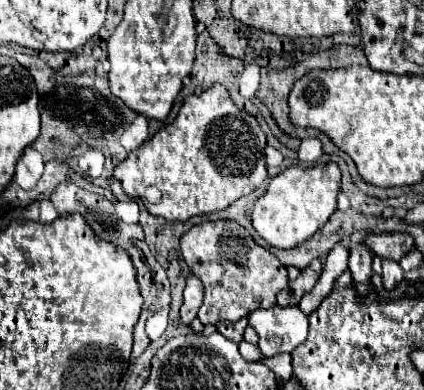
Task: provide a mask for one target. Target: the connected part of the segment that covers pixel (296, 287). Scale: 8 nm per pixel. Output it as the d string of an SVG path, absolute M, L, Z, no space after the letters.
M314 258L314 262L310 262L310 266L306 266L296 280L288 282L288 286L278 292L278 296L276 296L278 306L300 304L302 296L308 294L314 288L314 284L318 282L318 278L322 274L322 268L324 268L324 262L320 258Z

